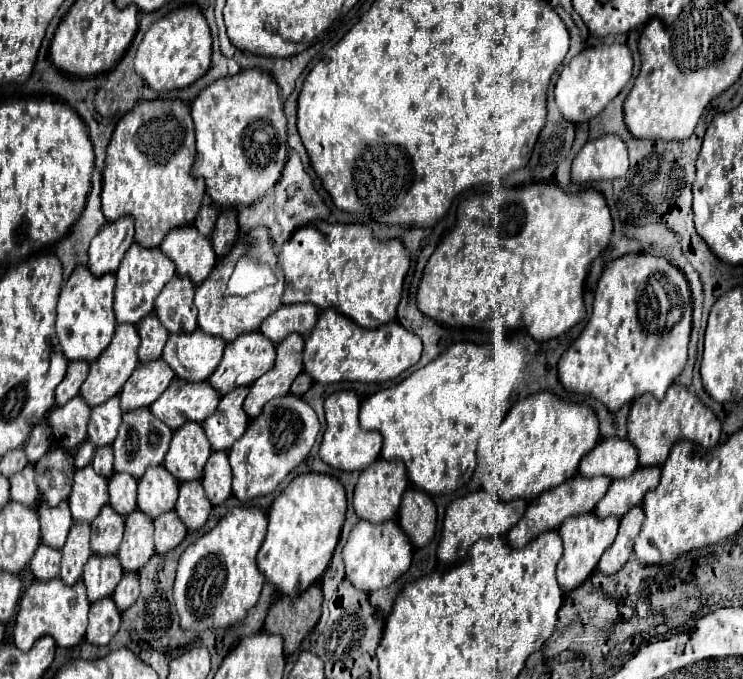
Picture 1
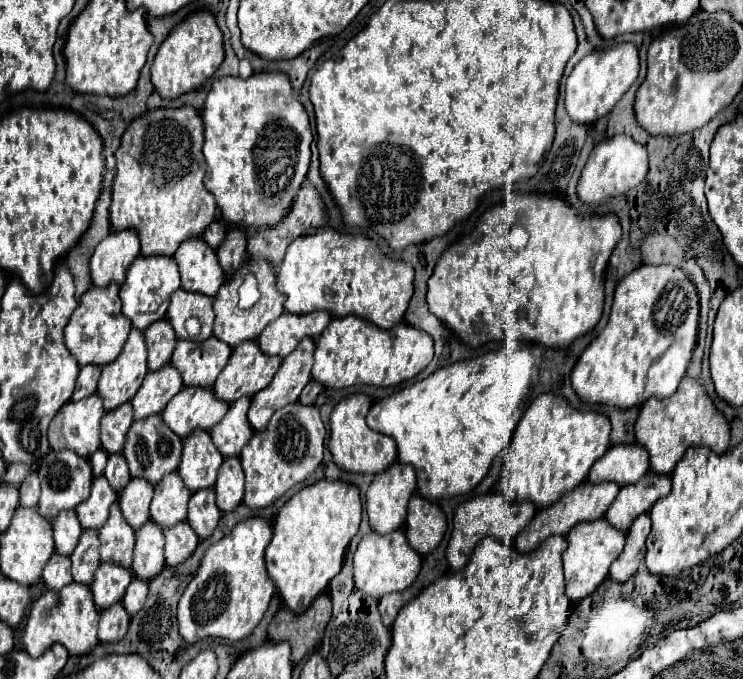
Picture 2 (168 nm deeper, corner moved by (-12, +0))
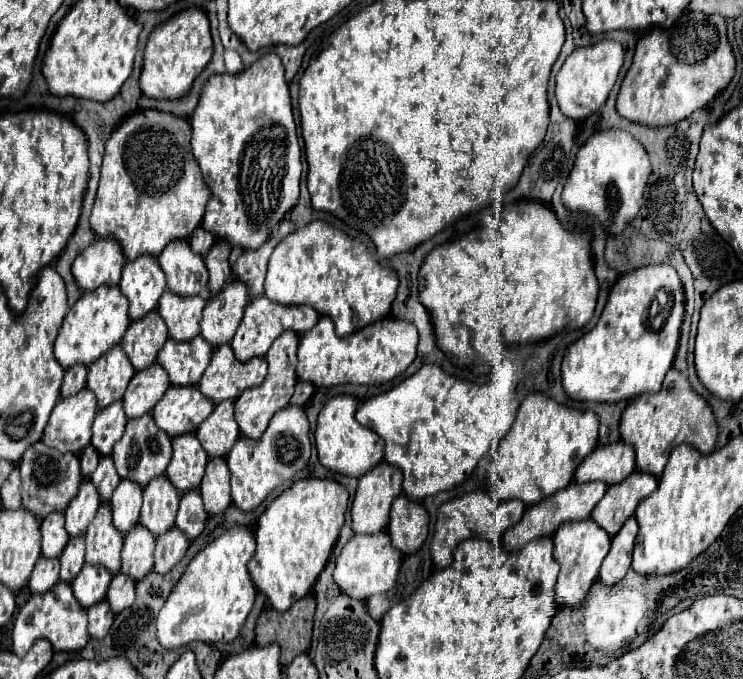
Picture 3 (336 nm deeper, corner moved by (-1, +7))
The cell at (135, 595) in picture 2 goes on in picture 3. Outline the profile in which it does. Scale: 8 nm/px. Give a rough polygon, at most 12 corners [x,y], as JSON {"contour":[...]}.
{"contour":[[113,575],[107,601],[113,613],[135,601],[135,581]]}

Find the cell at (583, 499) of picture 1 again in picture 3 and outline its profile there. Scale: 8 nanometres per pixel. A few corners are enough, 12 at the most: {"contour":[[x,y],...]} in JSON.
{"contour":[[601,481],[571,483],[527,507],[503,535],[507,551],[551,537],[561,523],[589,519]]}

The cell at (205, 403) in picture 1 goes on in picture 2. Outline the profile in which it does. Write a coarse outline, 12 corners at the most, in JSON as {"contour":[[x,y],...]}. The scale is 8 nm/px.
{"contour":[[190,386],[168,402],[162,418],[180,438],[210,430],[228,402],[212,388]]}

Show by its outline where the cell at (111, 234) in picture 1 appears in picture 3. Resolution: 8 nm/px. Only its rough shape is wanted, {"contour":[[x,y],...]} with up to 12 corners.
{"contour":[[95,239],[73,263],[81,291],[119,285],[125,255]]}

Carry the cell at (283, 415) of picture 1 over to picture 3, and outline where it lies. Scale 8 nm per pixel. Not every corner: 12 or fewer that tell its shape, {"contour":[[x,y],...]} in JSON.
{"contour":[[303,407],[275,413],[227,455],[231,497],[253,511],[311,455]]}

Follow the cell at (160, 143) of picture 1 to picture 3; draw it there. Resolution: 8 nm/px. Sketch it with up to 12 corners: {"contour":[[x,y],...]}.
{"contour":[[185,119],[109,137],[91,213],[127,261],[201,225],[209,189]]}

